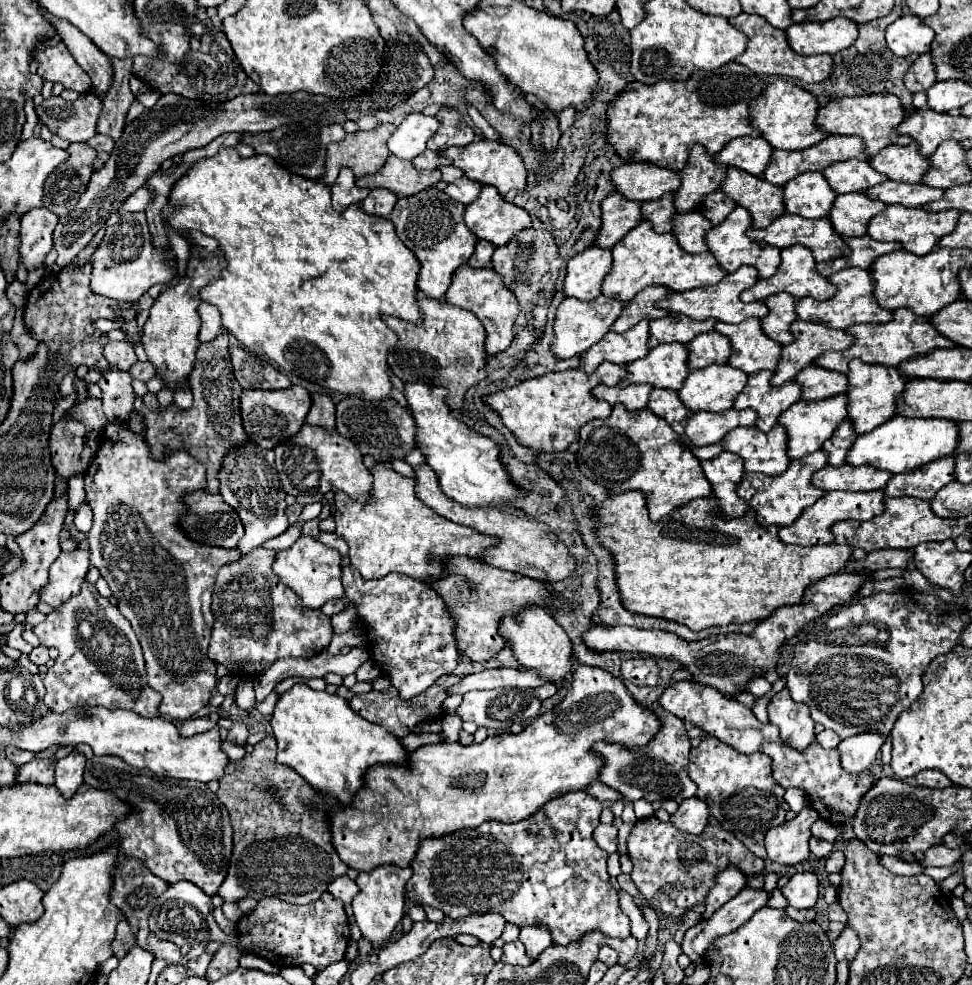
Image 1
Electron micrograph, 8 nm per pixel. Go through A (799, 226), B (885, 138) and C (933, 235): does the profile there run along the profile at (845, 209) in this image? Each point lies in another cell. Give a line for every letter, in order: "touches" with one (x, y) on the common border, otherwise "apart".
A: touches (834, 228)
B: apart
C: touches (873, 217)

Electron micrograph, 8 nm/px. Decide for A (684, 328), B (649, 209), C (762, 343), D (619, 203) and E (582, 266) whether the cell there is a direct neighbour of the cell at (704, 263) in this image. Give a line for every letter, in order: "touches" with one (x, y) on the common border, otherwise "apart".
A: apart
B: touches (653, 227)
C: apart
D: touches (626, 234)
E: touches (609, 272)

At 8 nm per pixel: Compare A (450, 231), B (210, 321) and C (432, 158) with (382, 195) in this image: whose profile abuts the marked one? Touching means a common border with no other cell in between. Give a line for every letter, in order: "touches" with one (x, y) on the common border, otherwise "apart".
A: touches (393, 207)
B: apart
C: apart

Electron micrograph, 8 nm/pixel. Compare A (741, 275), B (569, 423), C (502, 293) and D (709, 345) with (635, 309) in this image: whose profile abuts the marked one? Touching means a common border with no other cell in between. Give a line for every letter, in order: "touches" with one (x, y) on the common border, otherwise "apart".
A: touches (660, 300)
B: apart
C: apart
D: apart

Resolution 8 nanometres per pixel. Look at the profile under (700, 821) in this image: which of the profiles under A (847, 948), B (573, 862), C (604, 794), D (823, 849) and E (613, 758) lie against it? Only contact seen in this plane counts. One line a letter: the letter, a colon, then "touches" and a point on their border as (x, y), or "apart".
A: apart
B: apart
C: apart
D: apart
E: touches (686, 798)

